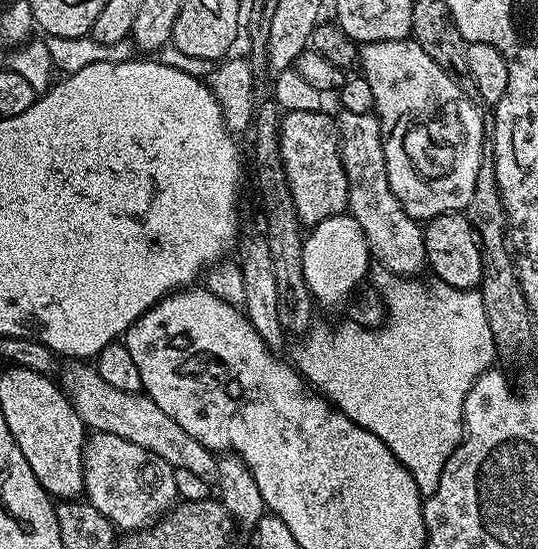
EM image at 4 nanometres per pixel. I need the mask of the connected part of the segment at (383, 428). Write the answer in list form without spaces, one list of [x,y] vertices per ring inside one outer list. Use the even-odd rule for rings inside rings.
[[[375,269],[372,274],[372,284],[382,293],[382,299],[386,305],[386,321],[377,328],[361,326],[359,322],[353,320],[345,320],[346,322],[340,323],[335,330],[330,326],[315,325],[301,339],[302,347],[298,350],[296,369],[313,389],[332,403],[335,410],[344,412],[344,416],[348,416],[348,420],[360,424],[360,428],[368,428],[368,432],[380,436],[380,440],[384,440],[384,444],[388,444],[388,448],[392,448],[392,456],[396,456],[396,460],[400,460],[400,464],[404,464],[404,468],[408,468],[412,480],[416,480],[416,488],[419,492],[423,496],[429,496],[436,492],[436,488],[440,488],[440,476],[444,472],[444,464],[464,437],[462,420],[464,400],[468,396],[472,384],[476,384],[478,377],[495,365],[496,351],[492,328],[488,328],[488,312],[484,312],[484,300],[478,290],[461,290],[437,280],[430,280],[430,283],[421,282],[422,280],[418,276],[403,276],[393,274],[390,270]]]

